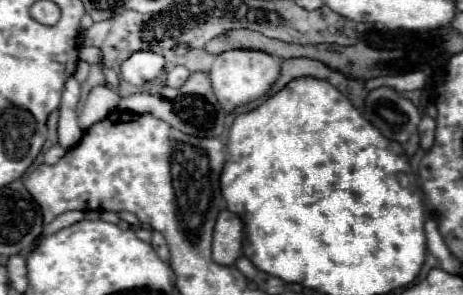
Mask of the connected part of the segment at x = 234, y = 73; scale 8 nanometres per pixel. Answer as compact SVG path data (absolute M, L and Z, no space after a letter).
M228 50L216 56L214 66L210 70L210 80L216 98L220 100L224 110L232 112L236 106L260 98L278 78L278 72L280 72L280 60L272 54L258 52L258 50Z

